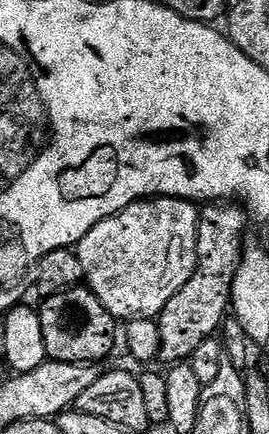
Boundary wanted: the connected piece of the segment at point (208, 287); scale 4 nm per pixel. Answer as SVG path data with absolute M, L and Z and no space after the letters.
M231 200L213 202L204 205L199 210L199 223L197 224L197 264L193 276L189 276L189 284L165 304L157 319L161 334L161 348L159 358L167 361L167 364L183 364L190 359L193 352L197 352L197 344L201 340L212 337L222 327L225 315L231 305L231 285L235 279L235 273L239 267L241 251L244 249L243 237L247 234L247 222L249 215L242 205Z

